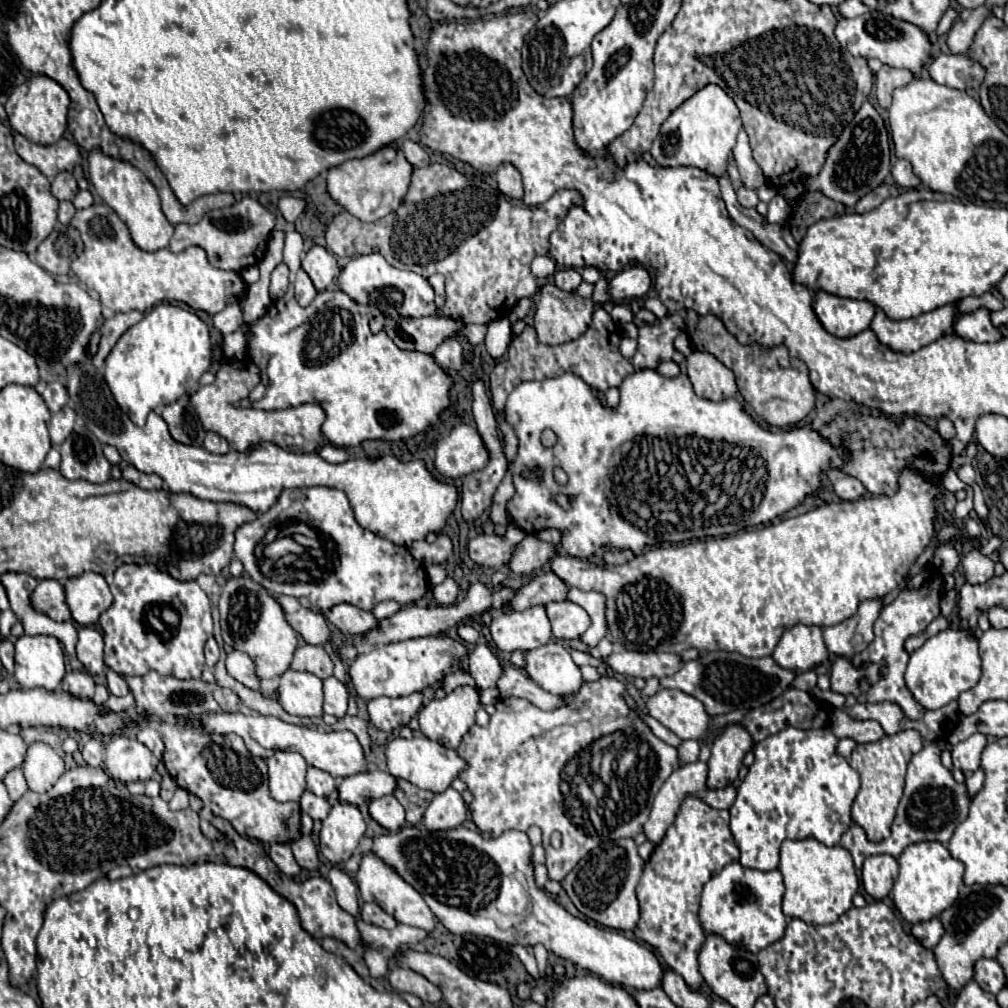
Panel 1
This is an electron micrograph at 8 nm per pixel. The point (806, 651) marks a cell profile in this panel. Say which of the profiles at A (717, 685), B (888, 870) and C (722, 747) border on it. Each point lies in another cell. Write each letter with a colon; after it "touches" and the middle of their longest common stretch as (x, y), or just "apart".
A: touches (782, 666)
B: apart
C: apart

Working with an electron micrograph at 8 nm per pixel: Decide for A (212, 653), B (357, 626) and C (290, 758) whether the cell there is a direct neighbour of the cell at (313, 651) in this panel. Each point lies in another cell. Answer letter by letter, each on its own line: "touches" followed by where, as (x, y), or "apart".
A: apart
B: apart
C: apart

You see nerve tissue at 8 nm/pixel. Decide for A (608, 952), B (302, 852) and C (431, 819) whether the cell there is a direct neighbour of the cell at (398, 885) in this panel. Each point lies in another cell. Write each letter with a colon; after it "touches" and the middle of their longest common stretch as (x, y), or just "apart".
A: touches (406, 882)
B: apart
C: apart

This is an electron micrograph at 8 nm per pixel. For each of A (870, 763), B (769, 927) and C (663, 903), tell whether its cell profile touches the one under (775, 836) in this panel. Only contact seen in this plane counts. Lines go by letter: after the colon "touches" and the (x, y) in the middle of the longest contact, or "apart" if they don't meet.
A: touches (857, 791)
B: touches (755, 868)
C: touches (733, 835)

